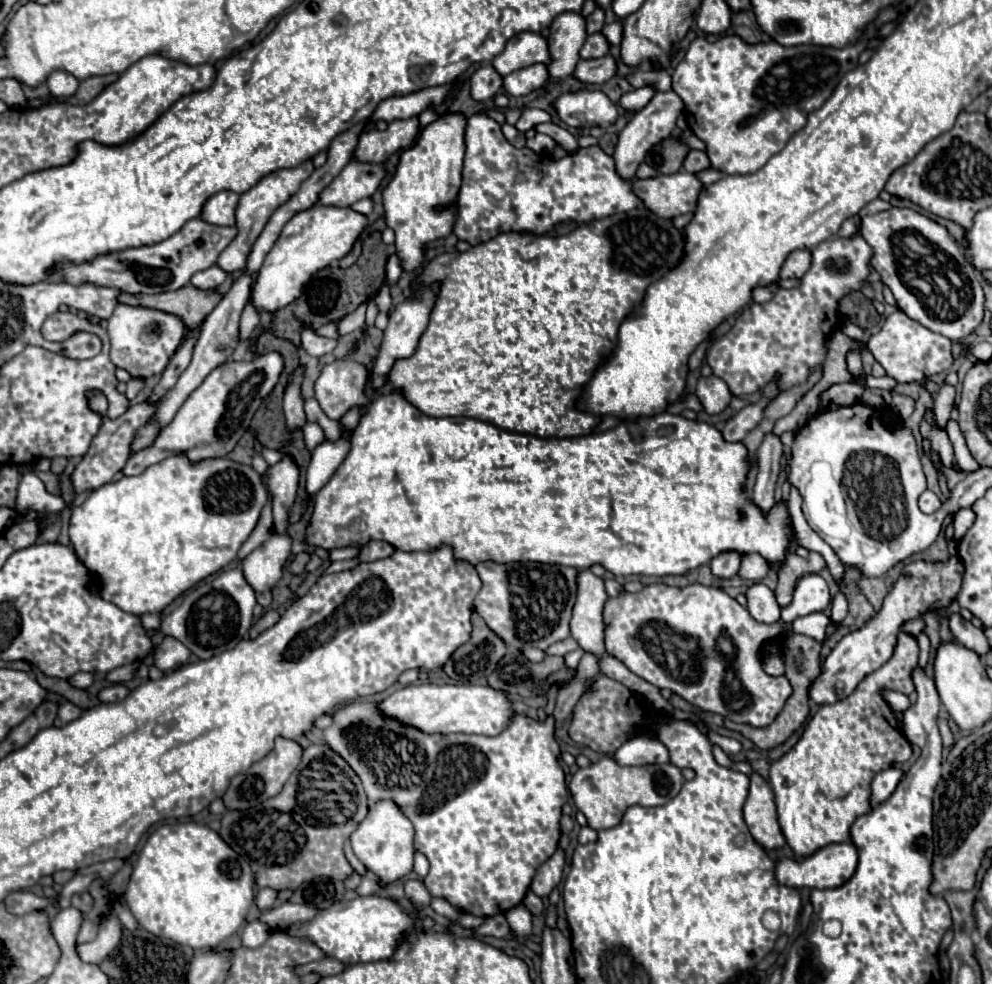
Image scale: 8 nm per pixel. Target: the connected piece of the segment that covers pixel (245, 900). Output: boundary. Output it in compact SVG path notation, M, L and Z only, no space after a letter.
M196 822L164 824L148 838L142 852L138 854L124 892L124 902L128 904L138 924L150 934L182 946L190 946L194 950L216 948L242 928L254 902L254 874L248 862L238 858L238 854L208 826Z

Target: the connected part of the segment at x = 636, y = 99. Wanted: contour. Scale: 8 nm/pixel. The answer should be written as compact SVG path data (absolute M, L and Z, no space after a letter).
M642 86L642 88L636 88L636 90L630 90L626 94L622 94L620 102L618 102L618 108L622 112L638 112L642 110L644 106L648 106L650 98L656 94L654 86Z

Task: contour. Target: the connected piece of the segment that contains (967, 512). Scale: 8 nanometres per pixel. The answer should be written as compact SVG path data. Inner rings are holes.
M971 508L960 509L954 516L954 540L962 540L966 530L974 524L975 513Z

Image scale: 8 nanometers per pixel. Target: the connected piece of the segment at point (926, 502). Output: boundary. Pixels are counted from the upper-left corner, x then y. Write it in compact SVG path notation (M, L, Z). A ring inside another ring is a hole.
M924 490L918 504L920 504L920 510L922 510L924 514L932 514L932 512L936 512L936 510L942 506L940 498L938 498L932 490Z

